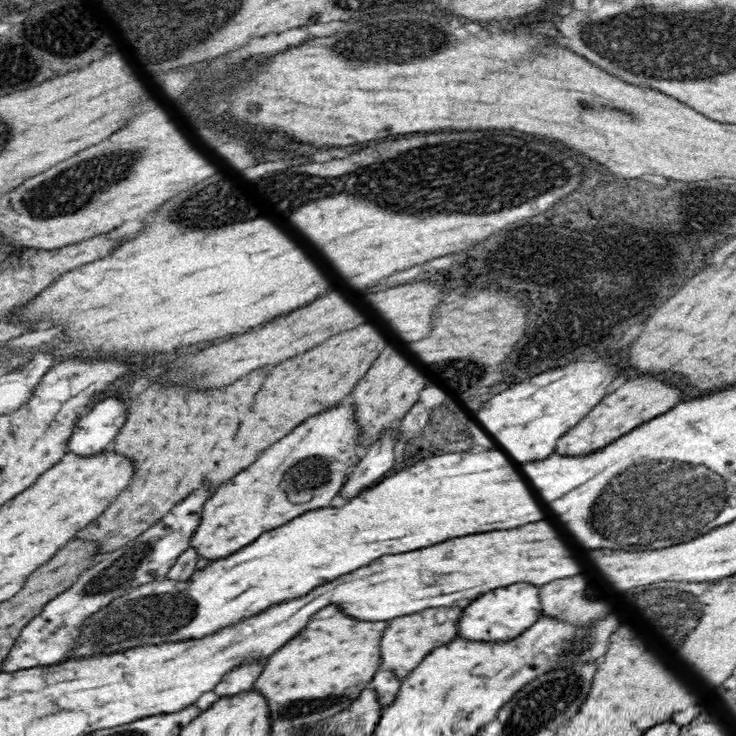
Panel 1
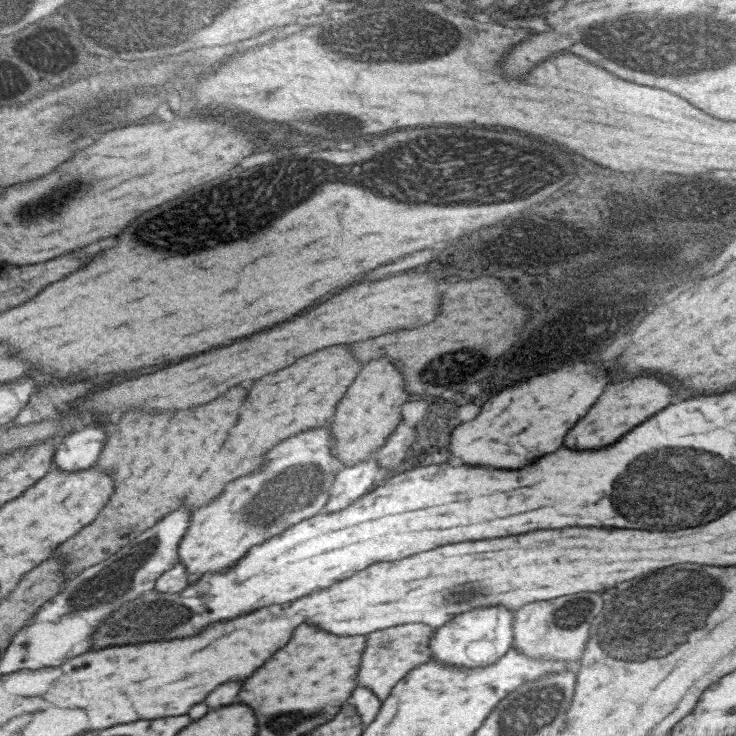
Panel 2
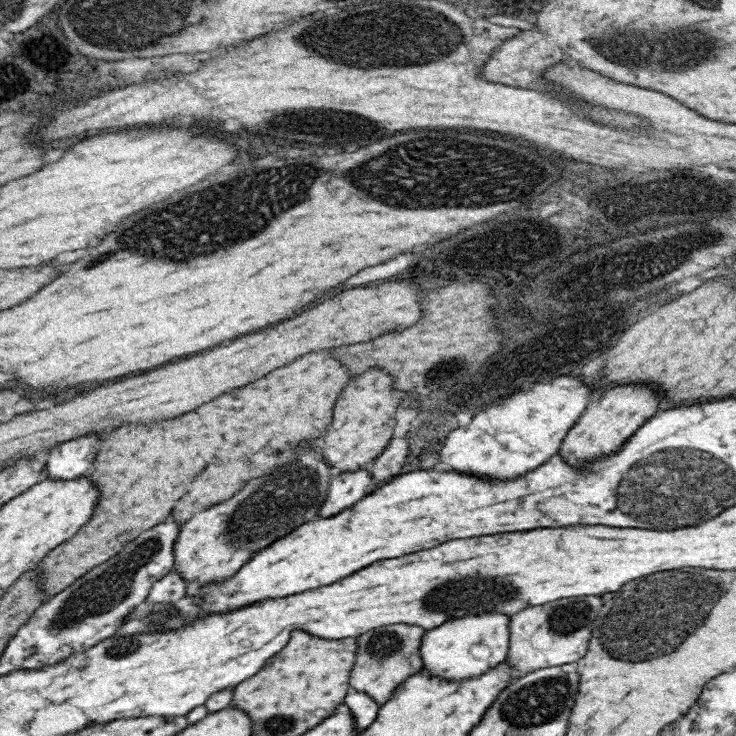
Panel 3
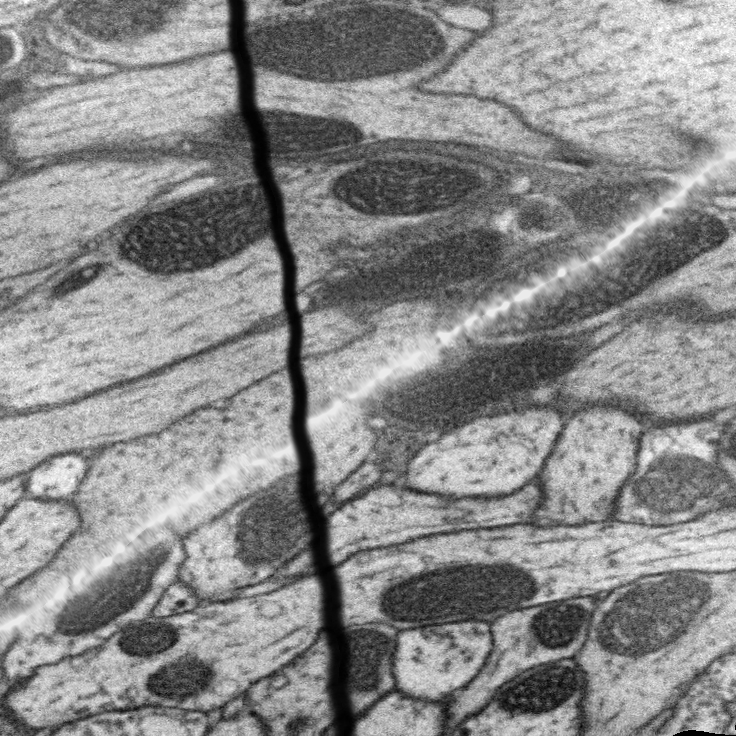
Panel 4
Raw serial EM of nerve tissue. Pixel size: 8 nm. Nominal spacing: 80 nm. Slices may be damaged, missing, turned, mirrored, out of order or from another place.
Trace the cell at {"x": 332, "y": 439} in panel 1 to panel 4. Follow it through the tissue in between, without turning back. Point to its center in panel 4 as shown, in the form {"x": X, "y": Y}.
{"x": 235, "y": 551}

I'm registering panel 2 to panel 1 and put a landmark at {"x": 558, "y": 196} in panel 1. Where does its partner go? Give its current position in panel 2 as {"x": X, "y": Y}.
{"x": 567, "y": 188}

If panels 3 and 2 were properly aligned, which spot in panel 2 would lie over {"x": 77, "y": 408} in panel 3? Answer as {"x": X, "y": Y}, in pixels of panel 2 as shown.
{"x": 77, "y": 408}

